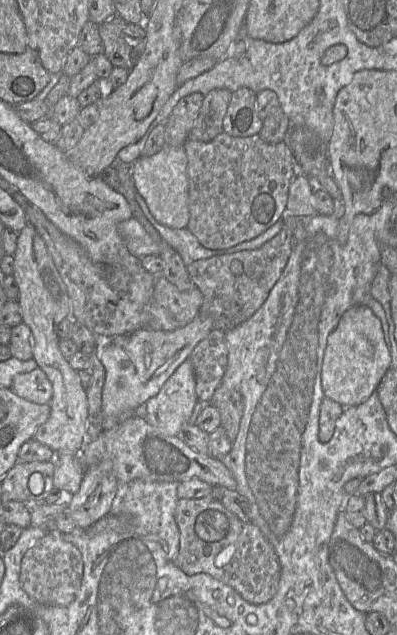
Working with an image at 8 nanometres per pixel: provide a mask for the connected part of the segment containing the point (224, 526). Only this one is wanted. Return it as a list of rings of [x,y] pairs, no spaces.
[[[212,496],[178,499],[175,521],[180,532],[179,554],[175,564],[185,574],[207,573],[233,588],[251,604],[264,604],[273,598],[278,590],[281,566],[272,545],[256,525],[240,520]]]

